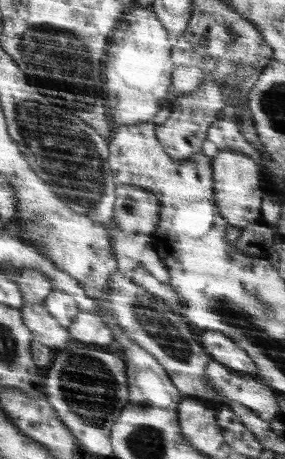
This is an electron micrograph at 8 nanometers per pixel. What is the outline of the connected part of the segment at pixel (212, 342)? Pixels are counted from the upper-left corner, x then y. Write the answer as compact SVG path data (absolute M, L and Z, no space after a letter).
M205 332L203 334L205 348L215 356L215 360L221 360L229 366L249 366L249 352L243 350L231 336L221 332Z

